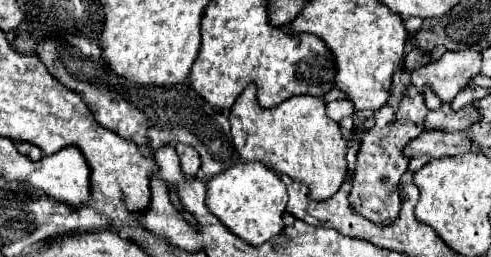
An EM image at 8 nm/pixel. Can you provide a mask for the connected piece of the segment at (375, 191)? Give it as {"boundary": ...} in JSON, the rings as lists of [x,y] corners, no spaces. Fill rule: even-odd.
{"boundary":[[[409,86],[401,98],[399,108],[395,110],[395,120],[383,128],[371,128],[361,140],[349,204],[359,216],[371,220],[373,224],[387,226],[399,216],[403,204],[399,194],[399,178],[407,172],[411,160],[403,154],[403,150],[425,130],[425,116],[427,106],[423,102],[423,94],[415,86]]]}

